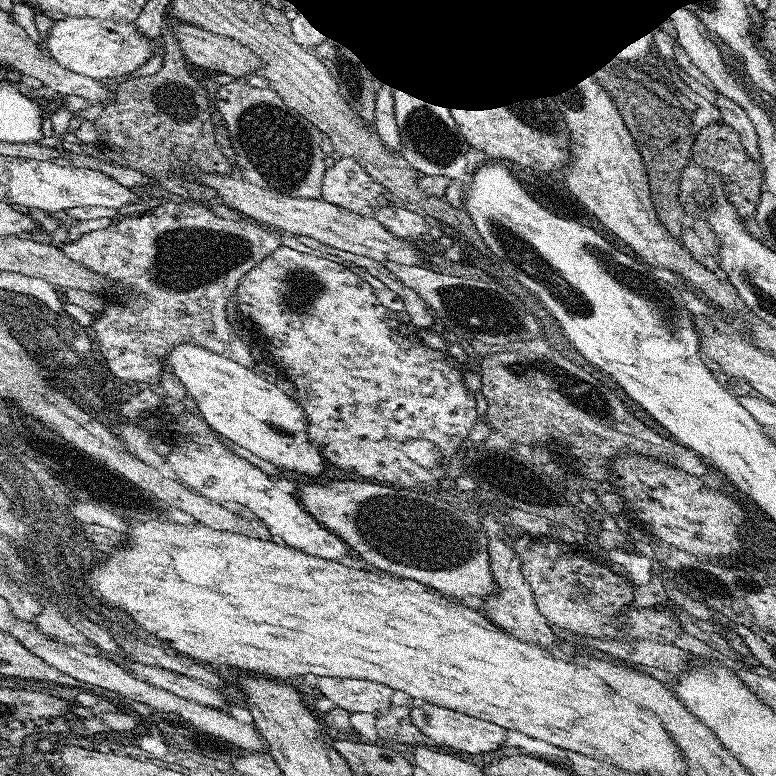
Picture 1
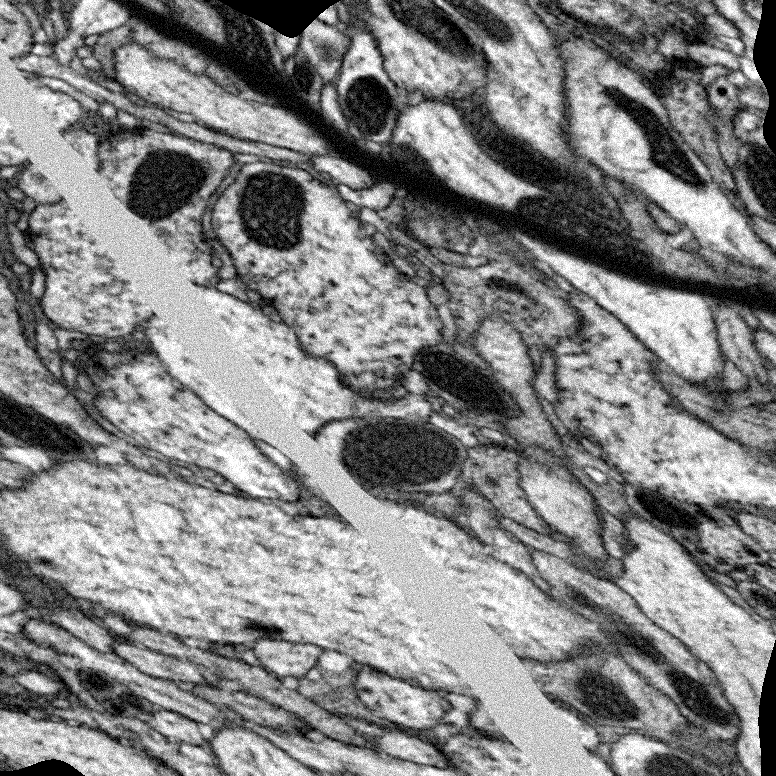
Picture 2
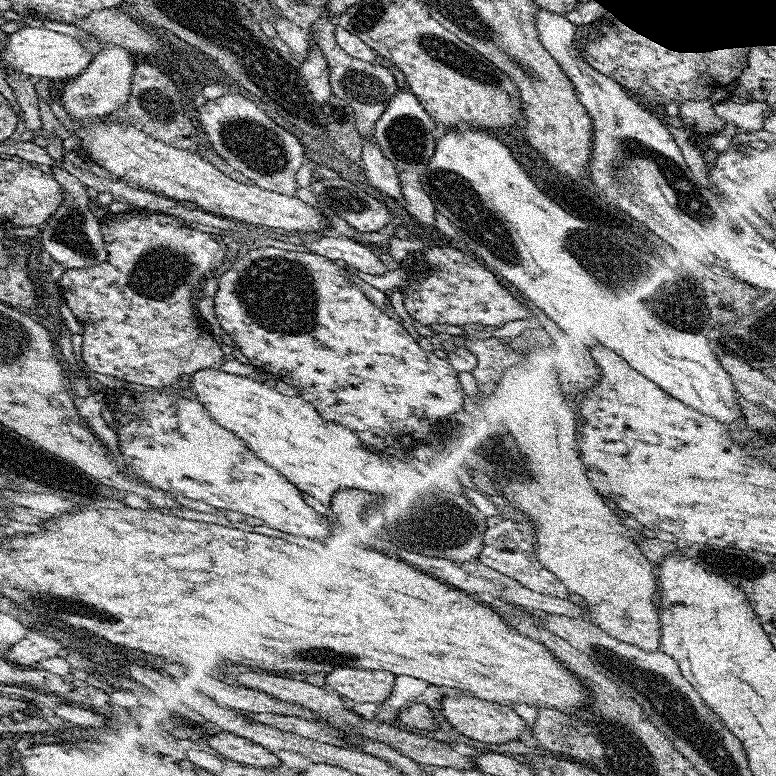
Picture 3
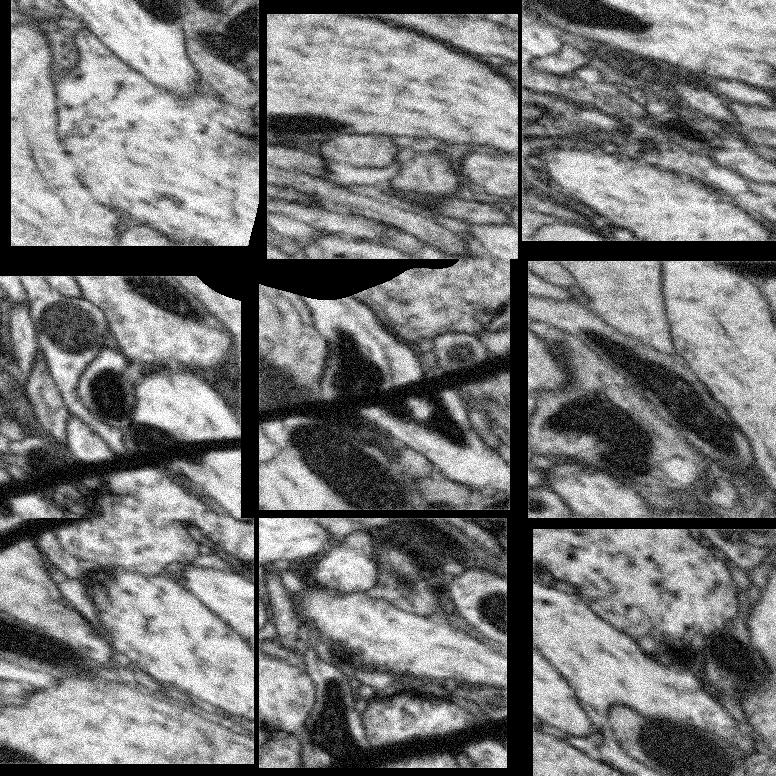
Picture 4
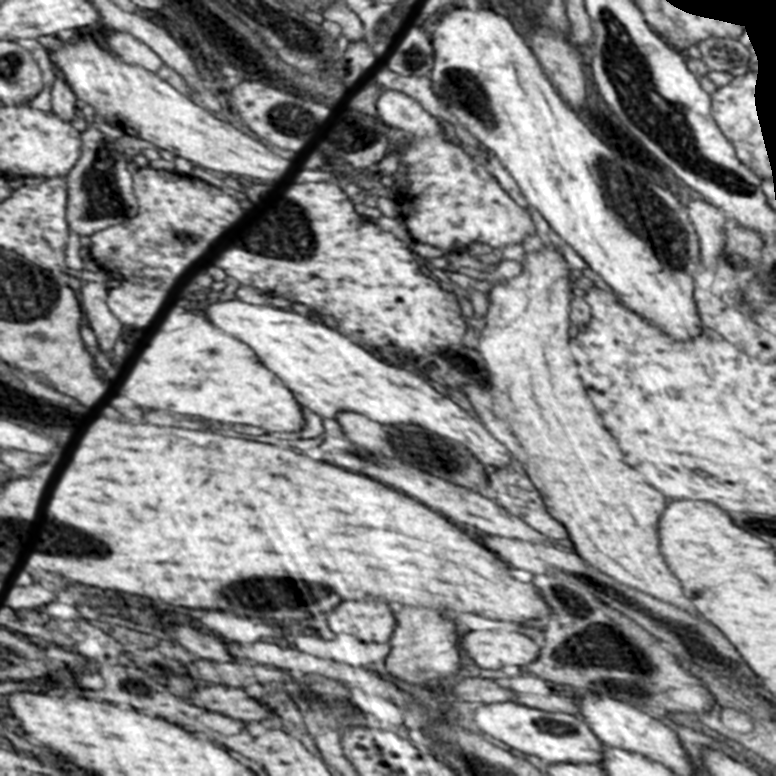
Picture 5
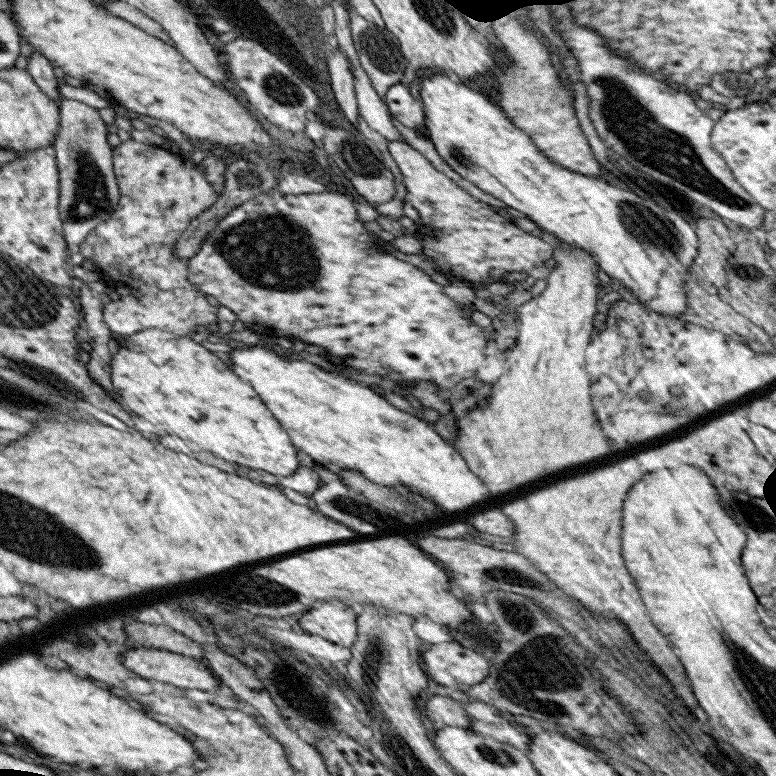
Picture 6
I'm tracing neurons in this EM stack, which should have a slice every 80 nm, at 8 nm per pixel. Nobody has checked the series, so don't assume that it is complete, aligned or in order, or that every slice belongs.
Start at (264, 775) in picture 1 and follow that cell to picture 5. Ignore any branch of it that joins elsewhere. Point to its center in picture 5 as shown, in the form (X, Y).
(233, 702)

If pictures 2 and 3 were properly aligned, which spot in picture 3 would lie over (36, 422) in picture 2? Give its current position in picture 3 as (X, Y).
(71, 473)

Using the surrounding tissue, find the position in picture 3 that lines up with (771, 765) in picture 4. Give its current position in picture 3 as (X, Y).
(507, 527)

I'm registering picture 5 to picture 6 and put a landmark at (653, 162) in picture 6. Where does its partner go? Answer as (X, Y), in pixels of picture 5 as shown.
(650, 131)

